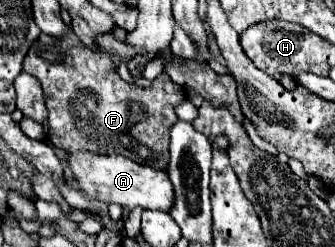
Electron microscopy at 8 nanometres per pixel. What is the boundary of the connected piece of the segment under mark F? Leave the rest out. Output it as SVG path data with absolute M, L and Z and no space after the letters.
M69 29L65 37L51 37L41 35L35 43L35 49L39 51L27 51L23 59L23 71L31 73L39 79L45 95L45 103L49 109L49 133L47 141L63 151L91 151L101 155L123 155L127 159L133 159L137 163L163 169L167 171L167 147L169 147L169 131L173 123L177 123L175 107L185 101L185 91L179 89L177 83L169 79L169 75L163 71L155 81L151 81L149 87L139 87L135 83L127 83L119 77L115 71L111 59L107 55L99 55L91 49L87 49L77 35Z

